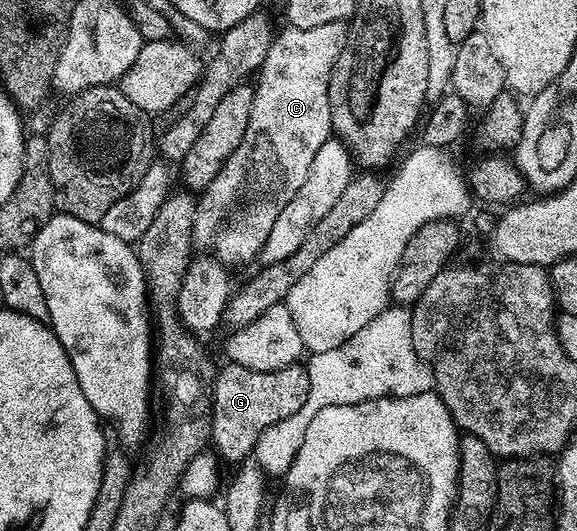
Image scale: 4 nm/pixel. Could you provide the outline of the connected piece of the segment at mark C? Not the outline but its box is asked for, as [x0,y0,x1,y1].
[192,21,345,265]

